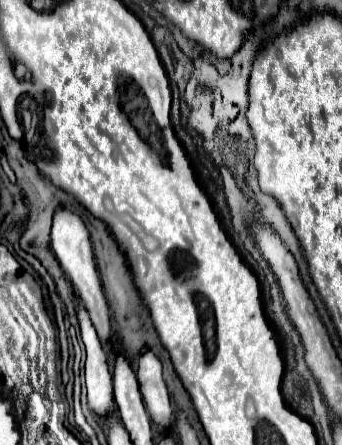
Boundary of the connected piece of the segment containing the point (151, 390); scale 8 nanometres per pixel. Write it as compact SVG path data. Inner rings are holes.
M144 347L140 353L136 375L138 375L140 393L144 397L144 405L150 417L158 427L168 429L172 421L172 401L162 377L162 363L148 347Z

